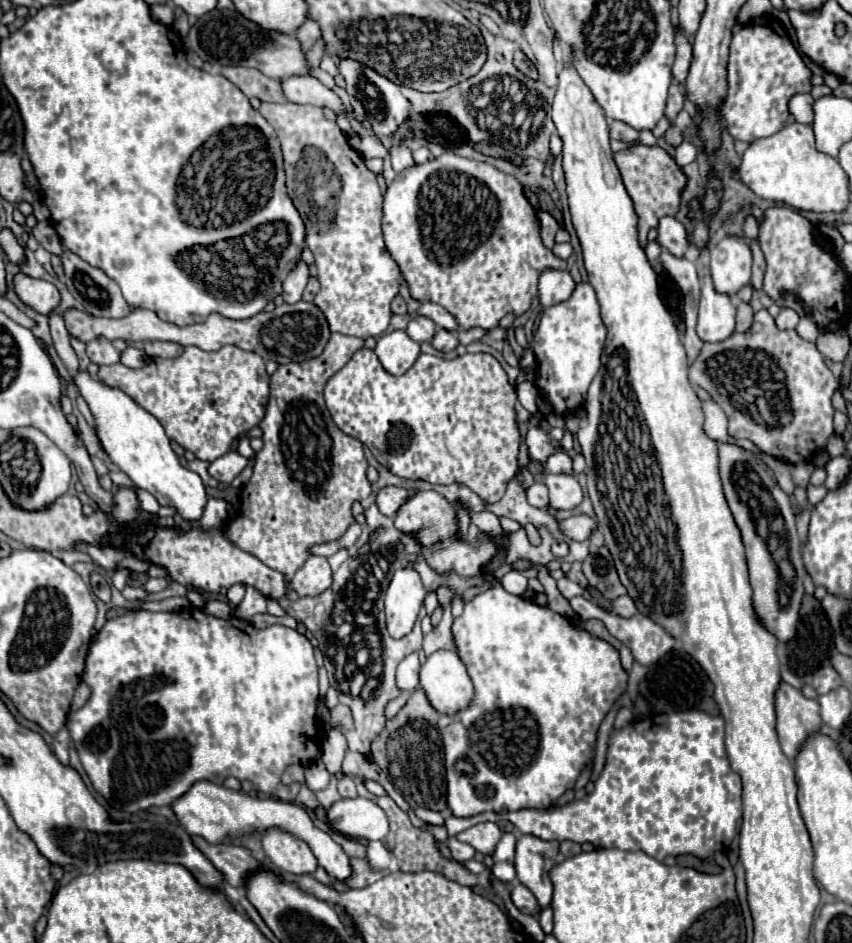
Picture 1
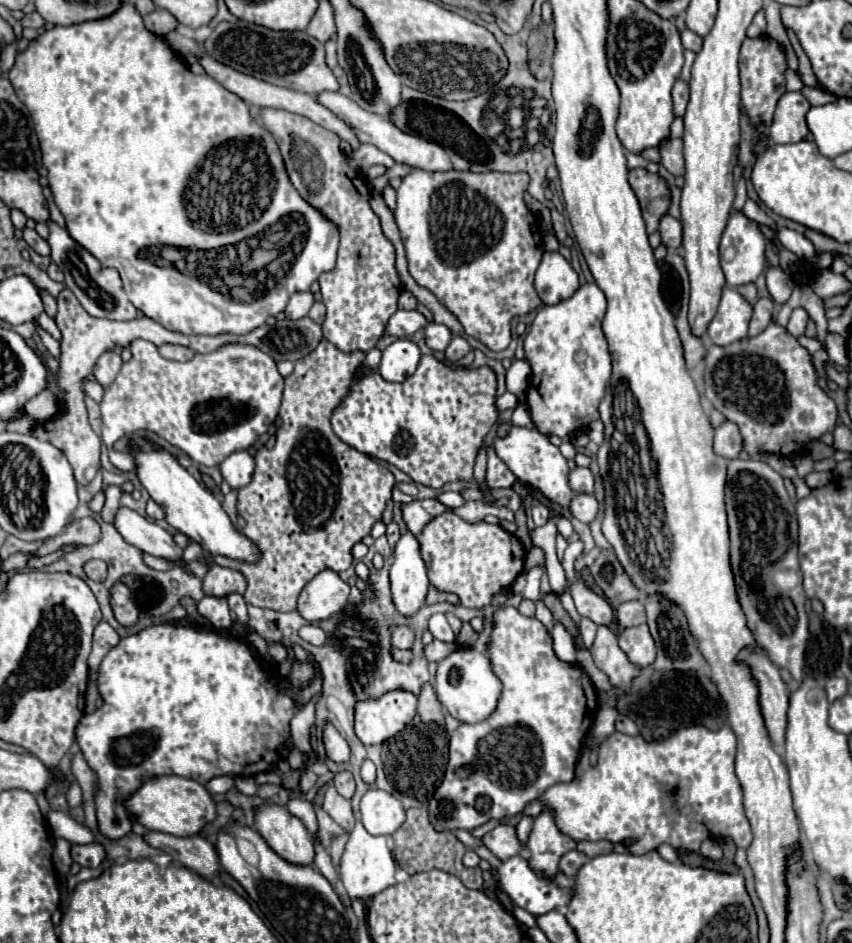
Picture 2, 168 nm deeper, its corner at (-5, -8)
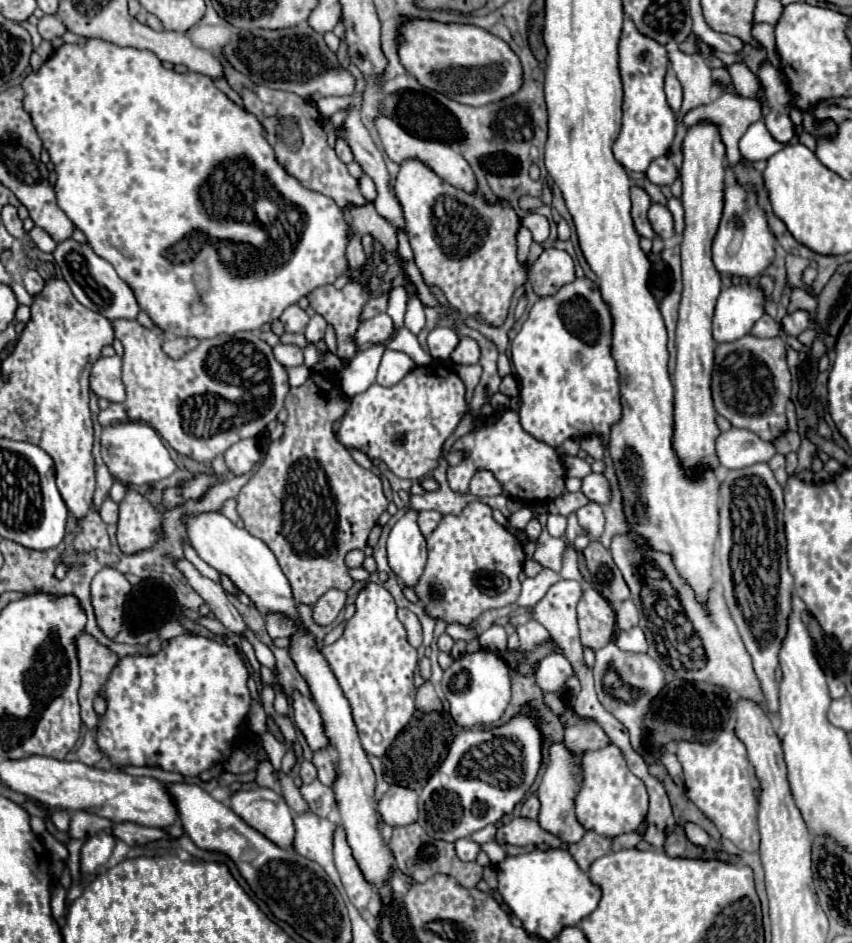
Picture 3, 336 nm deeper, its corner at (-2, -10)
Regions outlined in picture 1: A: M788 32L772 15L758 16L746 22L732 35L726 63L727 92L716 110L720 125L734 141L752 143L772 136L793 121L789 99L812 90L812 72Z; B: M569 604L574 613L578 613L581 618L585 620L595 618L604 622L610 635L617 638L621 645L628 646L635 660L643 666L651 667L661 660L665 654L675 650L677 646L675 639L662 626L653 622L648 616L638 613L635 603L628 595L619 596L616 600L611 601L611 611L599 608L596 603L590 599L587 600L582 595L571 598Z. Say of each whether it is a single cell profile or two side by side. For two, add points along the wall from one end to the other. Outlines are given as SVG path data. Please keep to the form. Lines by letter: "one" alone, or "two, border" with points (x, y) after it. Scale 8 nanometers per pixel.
A: one
B: two, border (610, 611), (622, 617), (629, 617), (637, 613)

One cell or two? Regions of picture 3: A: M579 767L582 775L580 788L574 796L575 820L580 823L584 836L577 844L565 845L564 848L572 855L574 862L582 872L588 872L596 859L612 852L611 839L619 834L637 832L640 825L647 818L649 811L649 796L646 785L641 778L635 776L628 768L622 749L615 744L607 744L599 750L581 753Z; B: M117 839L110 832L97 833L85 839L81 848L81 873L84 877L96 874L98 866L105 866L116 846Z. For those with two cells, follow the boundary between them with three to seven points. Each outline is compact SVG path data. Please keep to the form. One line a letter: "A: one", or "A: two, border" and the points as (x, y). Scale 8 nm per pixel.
A: two, border (585, 832), (592, 830), (610, 839)
B: one

